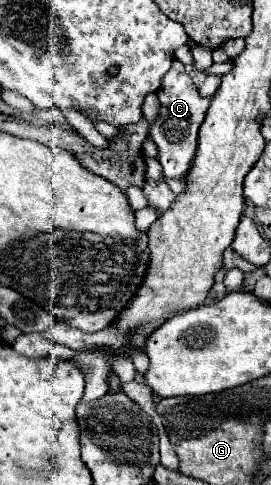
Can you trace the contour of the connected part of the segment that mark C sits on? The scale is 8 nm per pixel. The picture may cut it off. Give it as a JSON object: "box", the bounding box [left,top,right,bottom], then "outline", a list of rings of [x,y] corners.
{"box":[151,60,211,180],"outline":[[[173,60],[169,72],[163,76],[157,96],[159,96],[159,120],[151,124],[151,140],[159,148],[159,162],[163,166],[163,178],[185,180],[197,152],[197,132],[205,120],[211,98],[203,98],[199,94],[197,86],[193,84],[191,76],[185,72],[179,60]]]}

